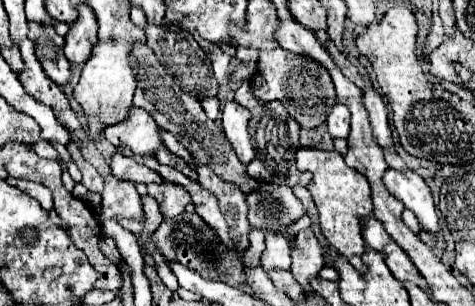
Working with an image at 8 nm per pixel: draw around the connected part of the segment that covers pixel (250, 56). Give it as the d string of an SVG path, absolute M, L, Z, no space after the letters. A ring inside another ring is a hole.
M238 46L236 48L236 58L242 62L256 62L258 60L258 50L248 48L248 46Z

